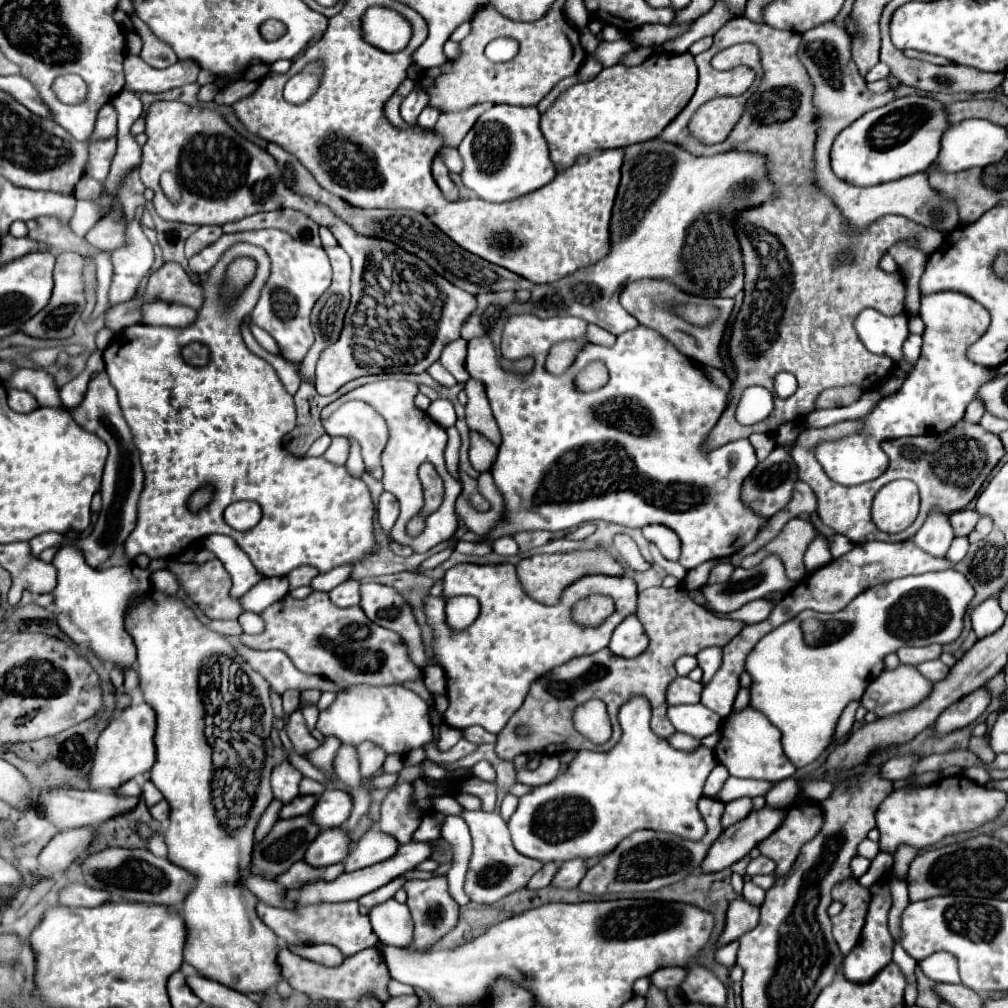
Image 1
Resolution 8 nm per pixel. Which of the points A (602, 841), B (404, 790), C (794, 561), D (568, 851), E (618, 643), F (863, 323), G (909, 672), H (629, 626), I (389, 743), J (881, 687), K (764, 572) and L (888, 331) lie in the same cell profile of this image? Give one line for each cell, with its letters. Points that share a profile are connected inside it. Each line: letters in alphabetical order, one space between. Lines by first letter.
A D
B
C
E H
F L
G J
I
K

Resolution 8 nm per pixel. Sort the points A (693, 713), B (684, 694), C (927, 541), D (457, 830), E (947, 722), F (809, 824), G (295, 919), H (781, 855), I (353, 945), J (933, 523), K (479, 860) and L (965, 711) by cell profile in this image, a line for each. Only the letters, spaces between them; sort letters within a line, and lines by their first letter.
A
B
C J
D
E L
F H
G I
K

